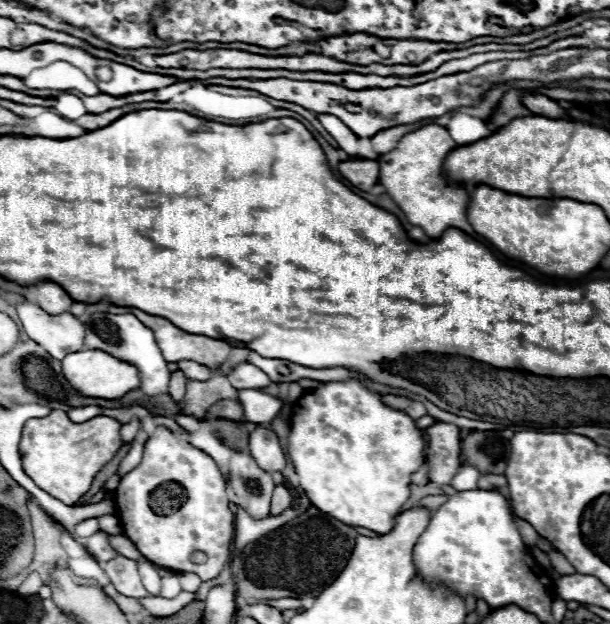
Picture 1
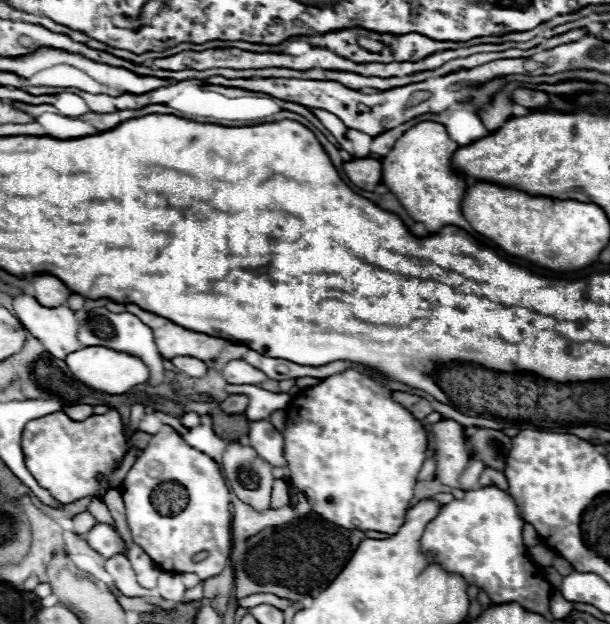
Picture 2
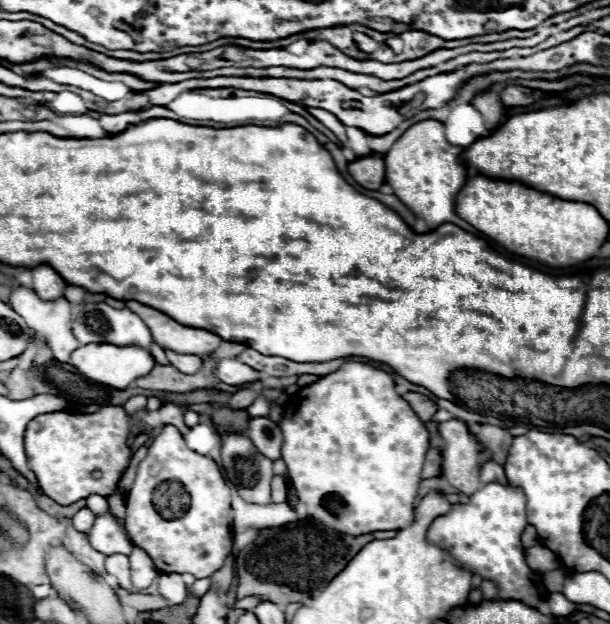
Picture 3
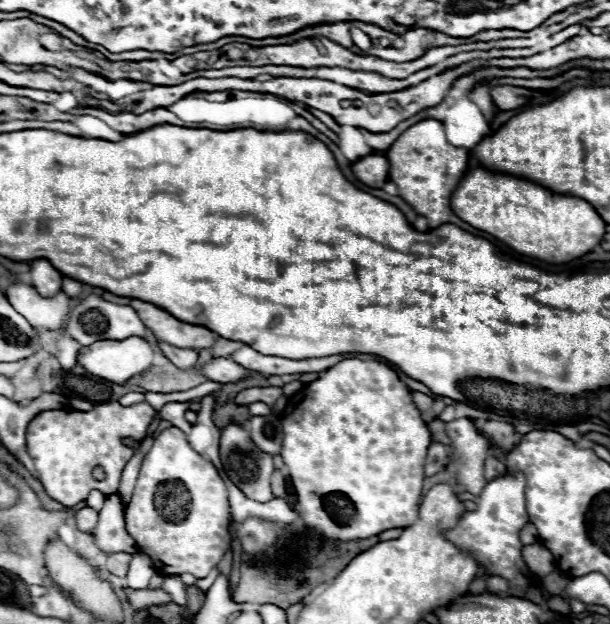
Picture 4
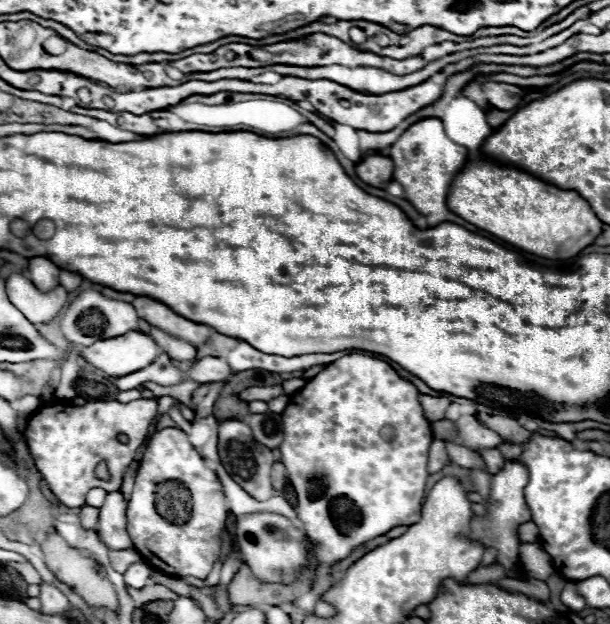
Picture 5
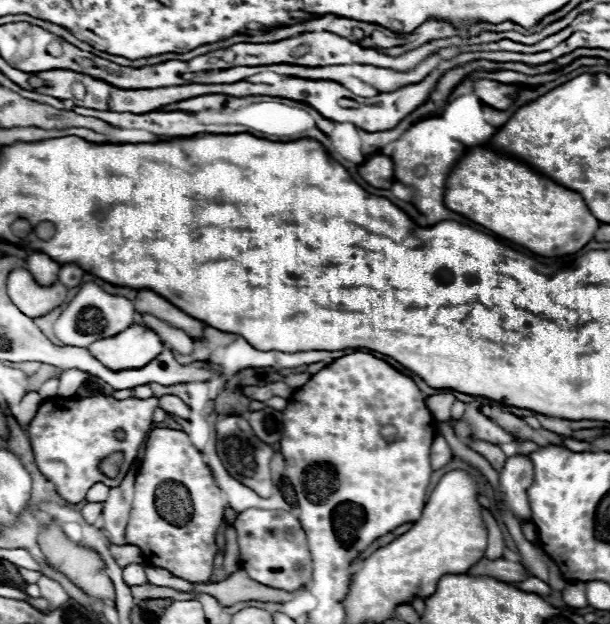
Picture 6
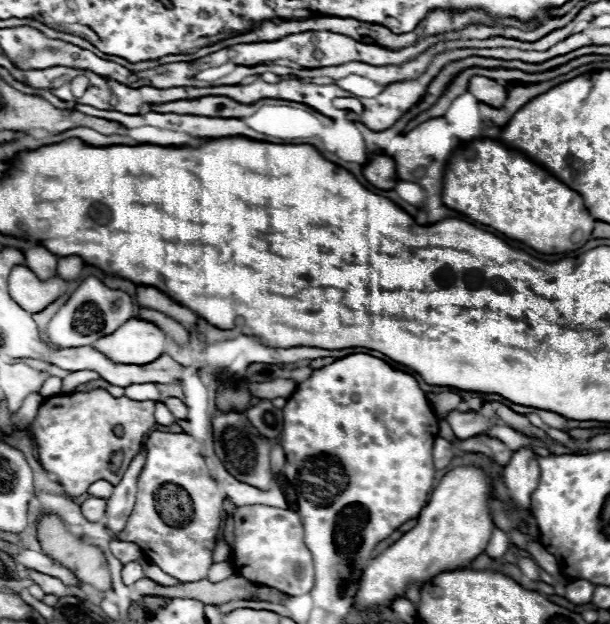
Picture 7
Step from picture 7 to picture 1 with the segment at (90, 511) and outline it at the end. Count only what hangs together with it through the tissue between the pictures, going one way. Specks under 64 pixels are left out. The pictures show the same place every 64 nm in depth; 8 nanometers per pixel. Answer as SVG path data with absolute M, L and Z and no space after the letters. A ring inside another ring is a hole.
M88 518L88 520L84 520L84 522L80 522L80 524L76 526L74 534L76 534L78 538L88 538L88 536L96 534L96 530L100 530L100 528L98 528L98 520L96 520L96 518Z

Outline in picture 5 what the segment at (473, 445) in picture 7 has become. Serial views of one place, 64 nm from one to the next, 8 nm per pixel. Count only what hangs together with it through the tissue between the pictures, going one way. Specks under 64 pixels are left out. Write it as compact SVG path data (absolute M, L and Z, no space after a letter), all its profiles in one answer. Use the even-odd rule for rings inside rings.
M490 448L490 450L482 450L482 458L486 462L486 468L488 468L488 474L498 474L502 468L504 468L504 458L502 454L496 450L496 448Z

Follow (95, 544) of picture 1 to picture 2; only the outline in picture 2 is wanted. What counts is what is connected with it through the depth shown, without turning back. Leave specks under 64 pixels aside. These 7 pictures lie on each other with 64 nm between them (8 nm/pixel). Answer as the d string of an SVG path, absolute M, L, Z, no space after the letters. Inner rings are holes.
M96 524L86 534L86 542L90 544L92 550L96 550L104 558L112 558L116 554L122 554L122 548L124 548L124 542L118 536L118 532L106 524Z

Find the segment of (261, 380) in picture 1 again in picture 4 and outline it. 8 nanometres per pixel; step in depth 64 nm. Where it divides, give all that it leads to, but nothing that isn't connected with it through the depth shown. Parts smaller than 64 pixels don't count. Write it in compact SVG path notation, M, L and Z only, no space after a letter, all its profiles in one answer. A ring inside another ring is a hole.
M214 358L210 360L202 372L214 380L214 382L222 382L222 384L232 384L232 382L240 382L244 378L250 376L250 370L242 368L240 364L236 364L234 360L230 358Z

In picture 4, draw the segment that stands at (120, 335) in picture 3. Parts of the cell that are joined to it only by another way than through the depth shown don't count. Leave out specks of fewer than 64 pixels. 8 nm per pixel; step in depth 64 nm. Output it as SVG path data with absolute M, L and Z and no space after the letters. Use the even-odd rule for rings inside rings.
M88 296L74 308L66 324L66 332L82 346L90 346L96 340L124 340L130 336L146 338L146 326L140 322L138 314L130 306L118 306L98 296Z

